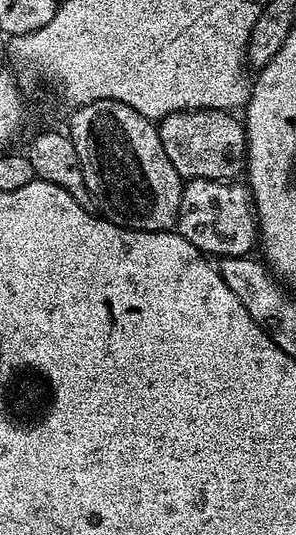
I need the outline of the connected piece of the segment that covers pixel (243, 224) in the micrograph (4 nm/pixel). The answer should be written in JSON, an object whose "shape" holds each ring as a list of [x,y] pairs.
{"shape":[[[189,179],[182,186],[182,198],[178,208],[176,232],[200,252],[215,258],[245,257],[251,252],[250,236],[256,233],[256,217],[252,212],[249,190],[238,183]]]}

